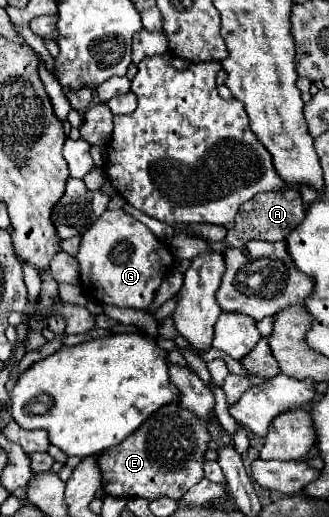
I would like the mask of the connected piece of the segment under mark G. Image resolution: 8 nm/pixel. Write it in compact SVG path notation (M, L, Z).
M107 209L83 235L77 261L87 297L105 305L147 309L155 301L155 293L173 267L175 257L169 245L157 239L143 223L123 209Z

